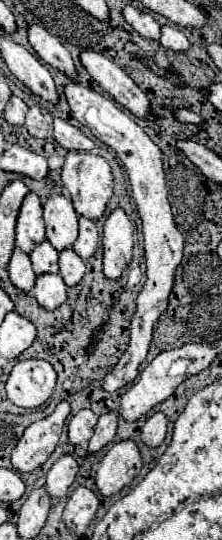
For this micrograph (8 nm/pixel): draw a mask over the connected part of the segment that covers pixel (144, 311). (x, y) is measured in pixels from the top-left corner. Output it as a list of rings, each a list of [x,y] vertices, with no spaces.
[[[72,81],[64,87],[64,95],[66,95],[66,101],[72,109],[74,119],[78,119],[80,125],[88,127],[96,139],[100,139],[102,143],[112,147],[116,151],[118,159],[124,163],[124,167],[128,171],[132,195],[134,195],[134,201],[136,201],[136,207],[138,207],[138,213],[142,219],[144,251],[146,251],[146,255],[144,255],[144,259],[146,259],[146,283],[136,299],[138,309],[136,309],[132,323],[130,323],[130,345],[122,353],[114,371],[108,373],[104,377],[104,383],[102,383],[104,391],[118,391],[136,379],[138,367],[148,355],[148,345],[152,341],[152,329],[154,329],[158,317],[168,307],[168,297],[170,297],[172,287],[174,287],[174,273],[182,261],[184,237],[172,219],[172,209],[168,203],[168,189],[166,189],[164,169],[162,169],[162,153],[152,143],[152,139],[144,133],[144,129],[134,119],[130,119],[114,99],[104,97],[102,93],[94,91],[92,87],[86,87],[86,85]]]

